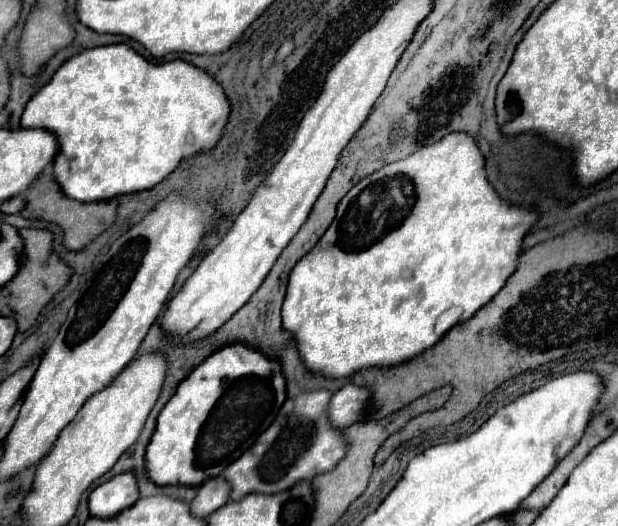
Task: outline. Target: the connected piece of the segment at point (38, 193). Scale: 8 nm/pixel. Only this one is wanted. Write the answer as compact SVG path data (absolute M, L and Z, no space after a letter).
M46 166L42 170L42 174L36 178L36 182L32 184L32 188L26 194L26 206L20 212L24 218L32 218L32 220L44 220L44 222L52 222L62 230L62 244L68 250L80 250L84 248L88 242L92 242L96 236L100 236L116 218L116 208L118 208L118 198L106 200L106 202L90 202L90 204L82 204L76 200L66 198L60 188L56 186L54 178L52 178L52 168Z

